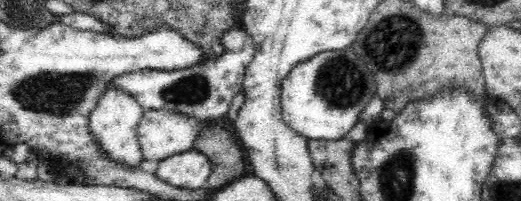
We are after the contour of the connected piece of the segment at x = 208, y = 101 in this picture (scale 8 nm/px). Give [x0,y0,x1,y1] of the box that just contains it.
[108,30,256,122]

